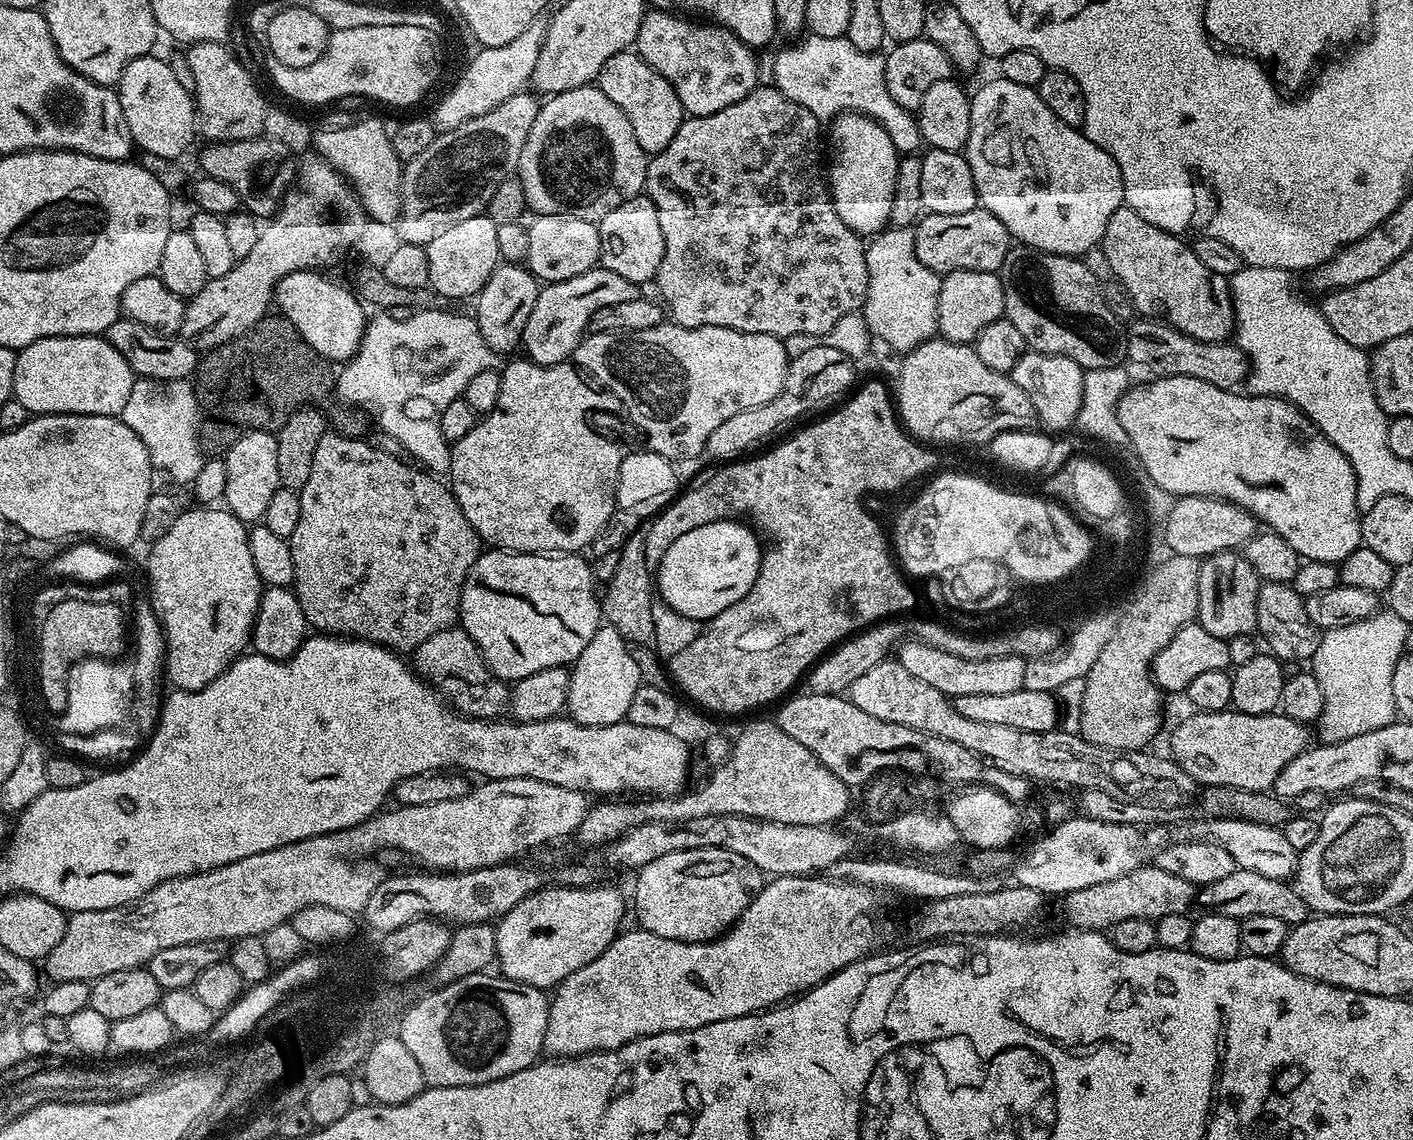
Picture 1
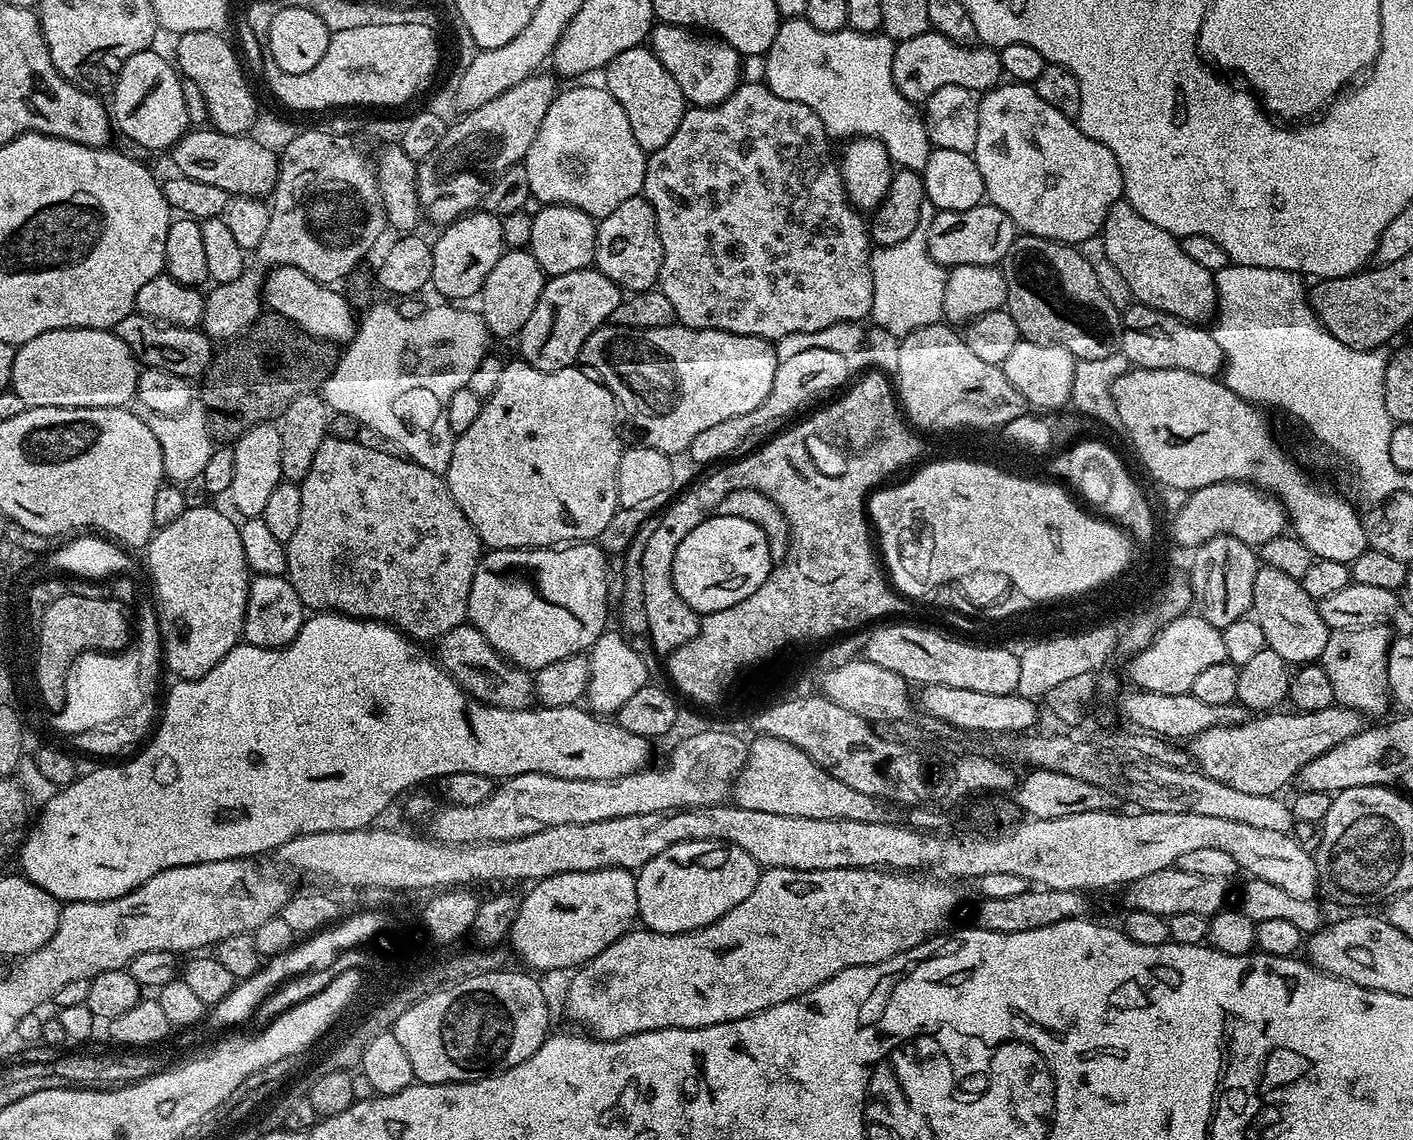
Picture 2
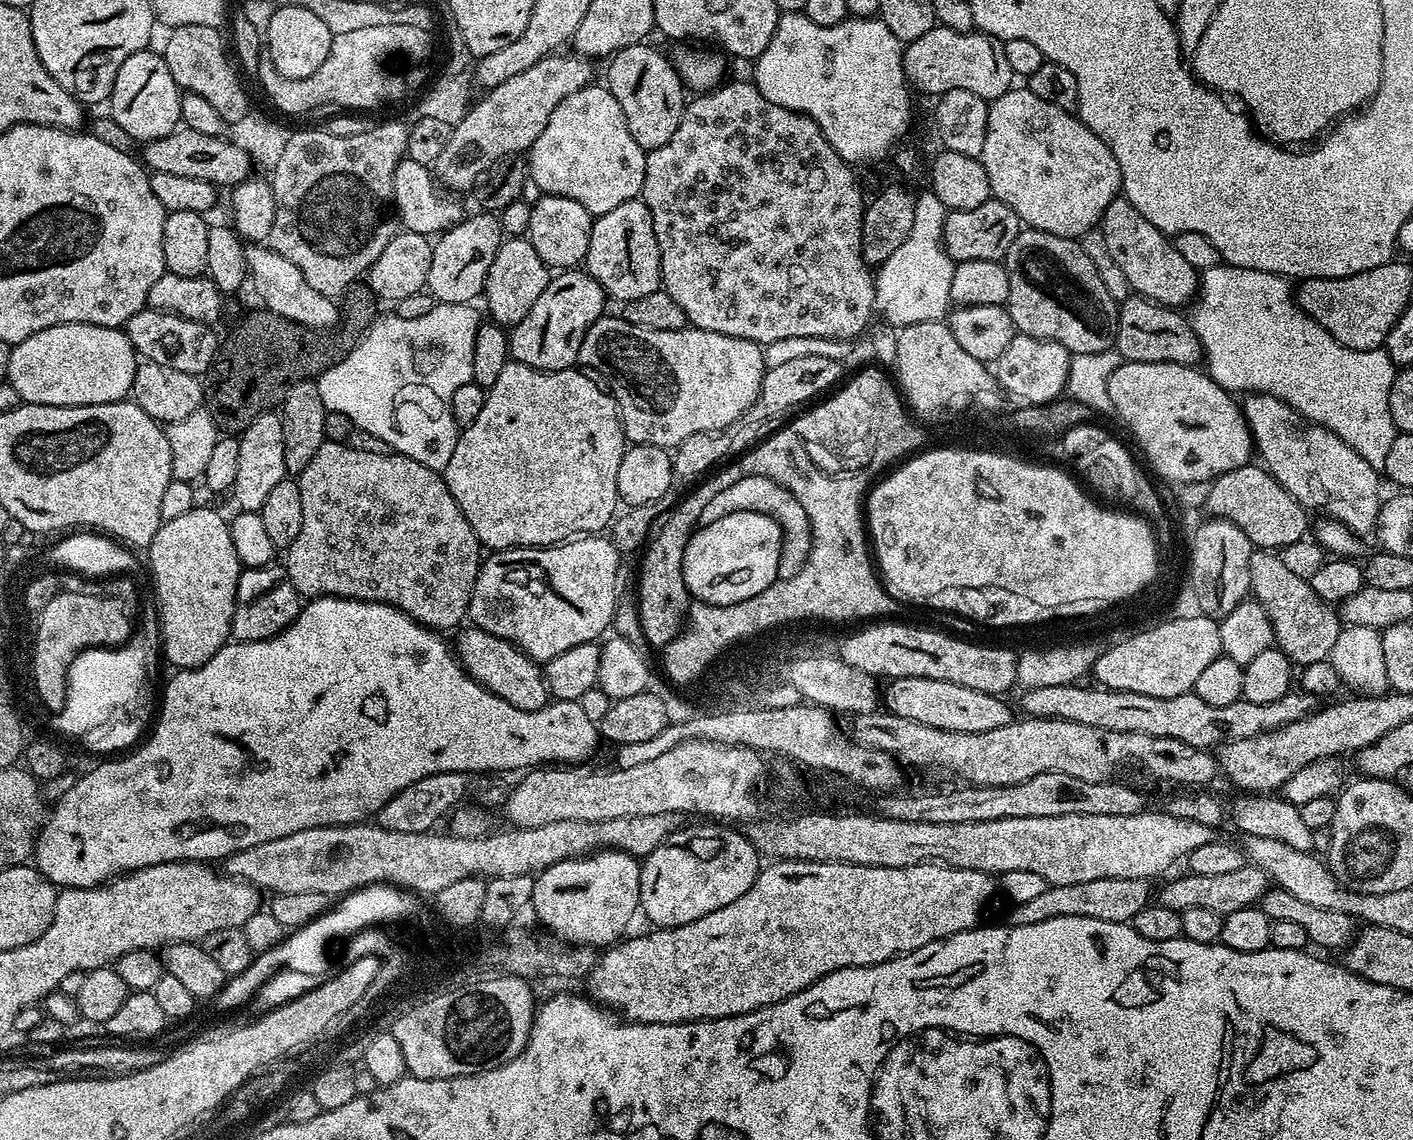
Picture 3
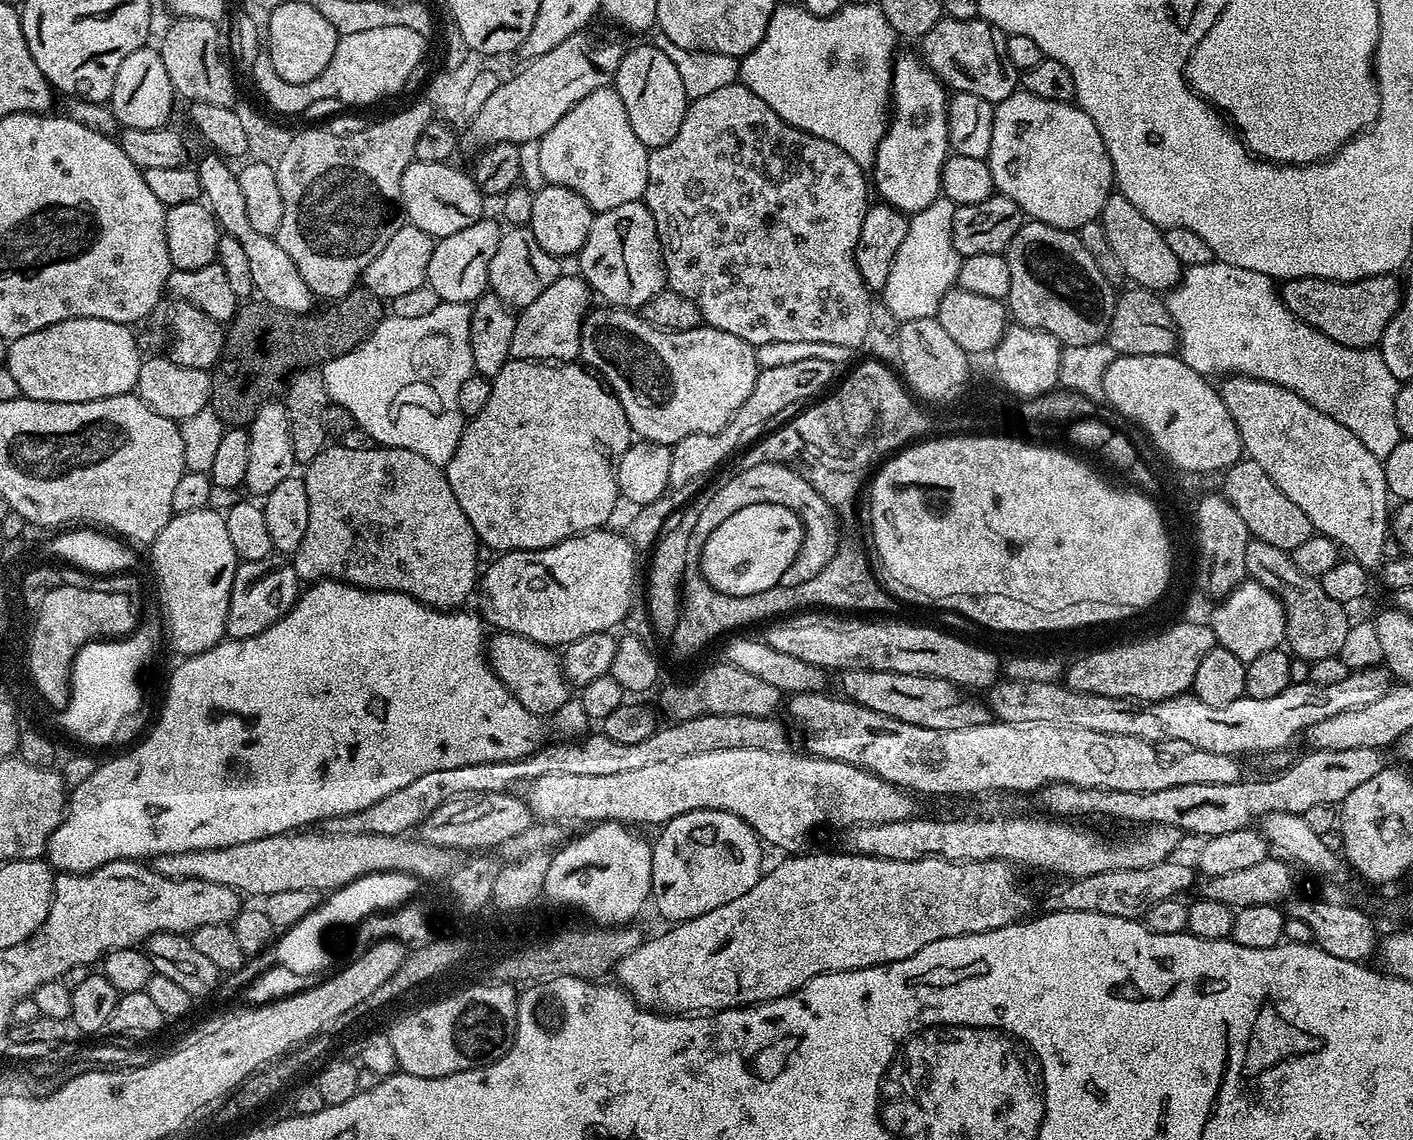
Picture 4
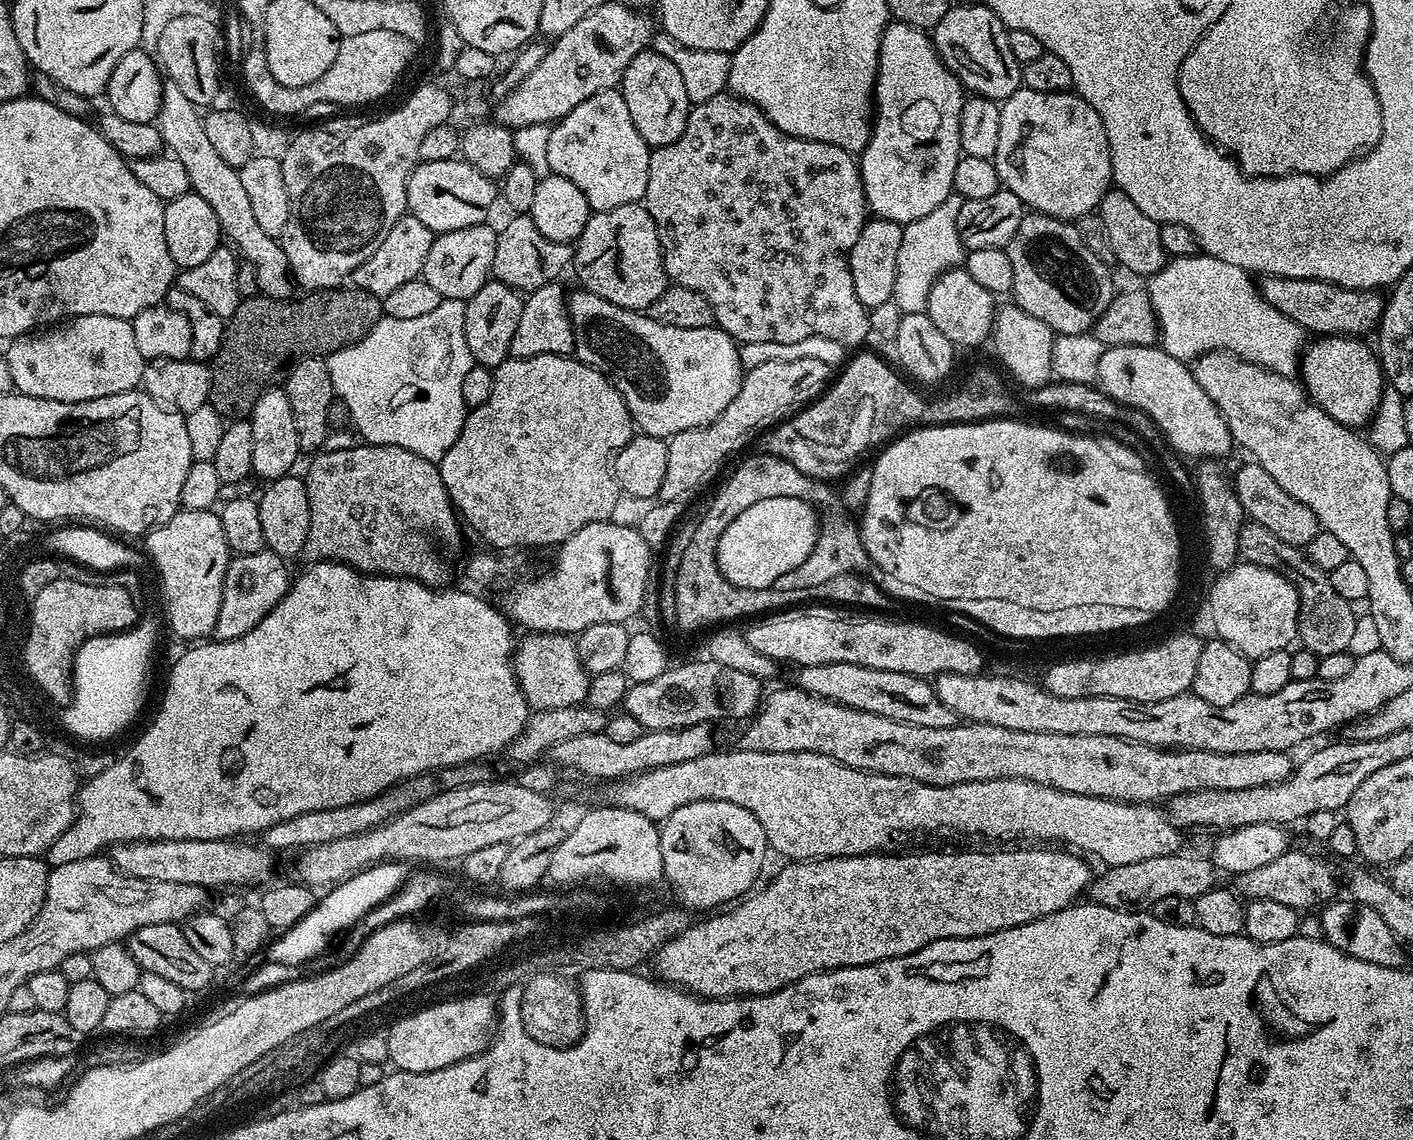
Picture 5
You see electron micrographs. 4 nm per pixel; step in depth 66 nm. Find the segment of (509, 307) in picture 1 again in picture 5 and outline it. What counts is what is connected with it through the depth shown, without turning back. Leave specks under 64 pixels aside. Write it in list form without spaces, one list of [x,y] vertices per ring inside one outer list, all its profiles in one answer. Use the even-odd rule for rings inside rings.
[[[516,214],[511,218],[513,220],[506,221],[504,229],[501,227],[496,234],[492,276],[521,294],[530,293],[536,288],[559,281],[564,267],[567,264],[569,267],[573,263],[573,245],[550,242],[550,238],[546,238],[546,234],[541,234],[538,226],[534,226],[531,215]]]

